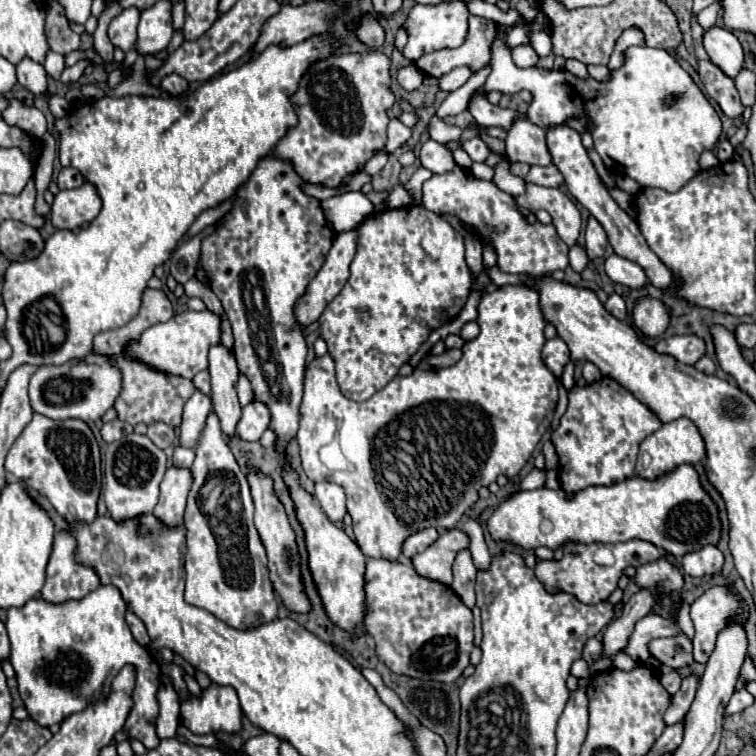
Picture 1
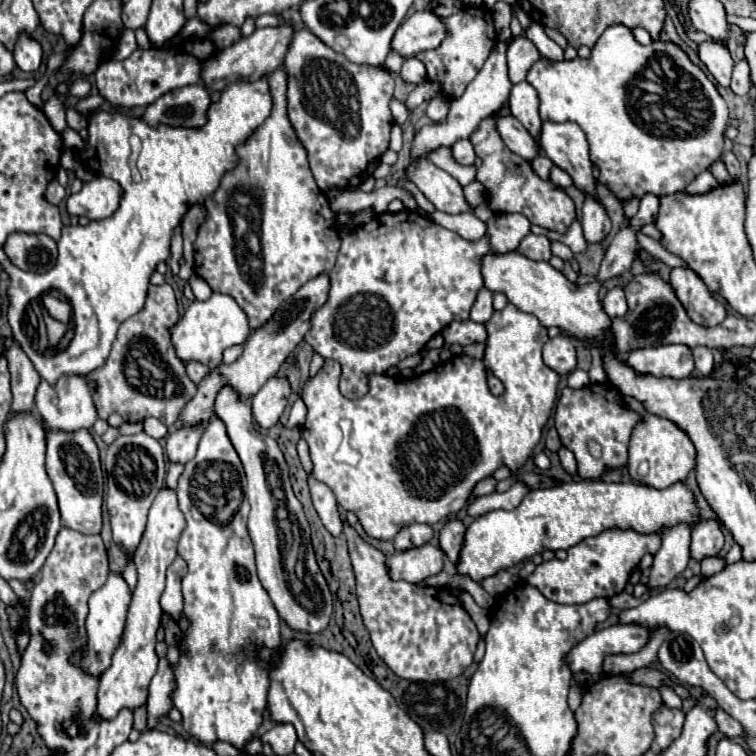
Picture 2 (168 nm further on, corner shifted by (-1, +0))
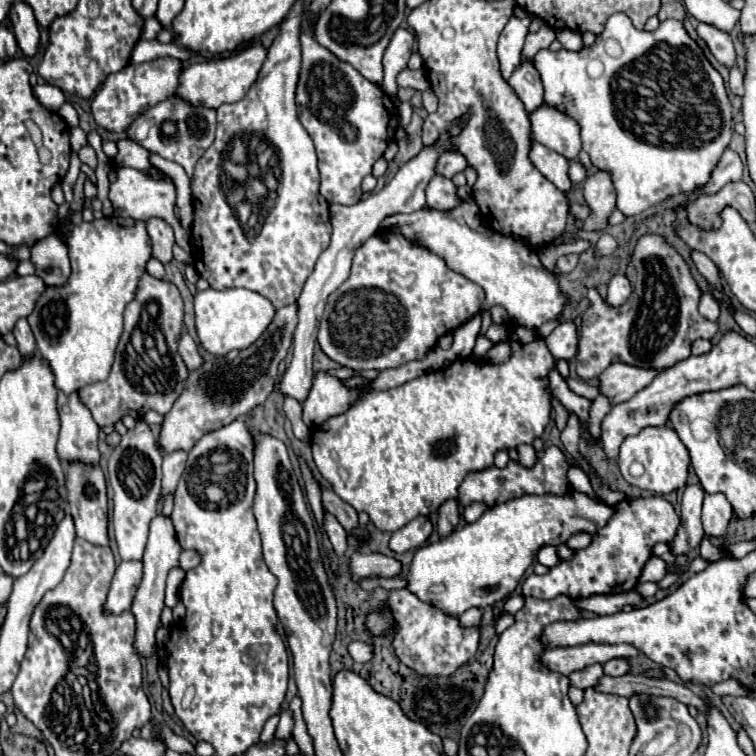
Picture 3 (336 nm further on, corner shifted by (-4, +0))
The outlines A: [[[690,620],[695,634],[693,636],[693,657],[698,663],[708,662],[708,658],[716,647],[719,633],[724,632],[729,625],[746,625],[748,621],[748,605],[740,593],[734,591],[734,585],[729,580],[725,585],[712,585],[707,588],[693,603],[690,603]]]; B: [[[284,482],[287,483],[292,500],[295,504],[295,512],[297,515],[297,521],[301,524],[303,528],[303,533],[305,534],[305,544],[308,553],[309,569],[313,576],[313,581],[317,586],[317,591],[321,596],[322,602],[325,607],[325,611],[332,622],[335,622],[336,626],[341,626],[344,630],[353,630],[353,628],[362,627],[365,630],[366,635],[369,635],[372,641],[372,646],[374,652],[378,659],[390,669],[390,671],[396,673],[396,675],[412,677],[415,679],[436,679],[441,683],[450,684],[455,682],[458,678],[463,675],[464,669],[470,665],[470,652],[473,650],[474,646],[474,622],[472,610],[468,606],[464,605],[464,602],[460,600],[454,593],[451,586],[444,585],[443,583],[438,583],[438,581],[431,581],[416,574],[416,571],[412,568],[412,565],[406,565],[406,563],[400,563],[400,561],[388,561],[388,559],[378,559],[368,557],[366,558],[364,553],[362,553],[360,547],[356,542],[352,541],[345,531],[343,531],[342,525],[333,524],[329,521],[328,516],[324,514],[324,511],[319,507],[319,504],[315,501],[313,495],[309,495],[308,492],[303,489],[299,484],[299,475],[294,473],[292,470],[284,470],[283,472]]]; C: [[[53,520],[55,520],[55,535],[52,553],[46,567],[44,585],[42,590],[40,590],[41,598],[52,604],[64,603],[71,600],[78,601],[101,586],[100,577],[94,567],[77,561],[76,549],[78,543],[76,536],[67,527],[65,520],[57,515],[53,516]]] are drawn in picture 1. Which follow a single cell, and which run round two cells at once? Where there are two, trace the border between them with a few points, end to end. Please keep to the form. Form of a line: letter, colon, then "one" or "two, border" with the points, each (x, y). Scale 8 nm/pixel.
A: one
B: two, border (367, 558), (363, 572), (364, 614), (362, 626)
C: one

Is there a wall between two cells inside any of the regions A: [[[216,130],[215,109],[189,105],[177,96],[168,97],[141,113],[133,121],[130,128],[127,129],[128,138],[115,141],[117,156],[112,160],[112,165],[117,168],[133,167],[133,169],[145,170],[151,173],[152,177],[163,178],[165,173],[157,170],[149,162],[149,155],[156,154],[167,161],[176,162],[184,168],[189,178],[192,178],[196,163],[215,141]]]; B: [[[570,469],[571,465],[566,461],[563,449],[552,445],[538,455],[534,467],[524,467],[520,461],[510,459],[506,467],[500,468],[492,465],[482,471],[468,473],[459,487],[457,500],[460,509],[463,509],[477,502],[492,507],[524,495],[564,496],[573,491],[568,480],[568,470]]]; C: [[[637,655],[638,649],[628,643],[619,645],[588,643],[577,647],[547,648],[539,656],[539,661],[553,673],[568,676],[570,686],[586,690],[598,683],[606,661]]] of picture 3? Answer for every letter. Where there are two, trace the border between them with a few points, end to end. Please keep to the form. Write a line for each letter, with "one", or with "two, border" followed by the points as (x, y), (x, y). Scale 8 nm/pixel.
A: two, border (128, 138), (136, 141), (150, 153)
B: one
C: two, border (602, 666), (598, 663), (589, 664), (567, 675)

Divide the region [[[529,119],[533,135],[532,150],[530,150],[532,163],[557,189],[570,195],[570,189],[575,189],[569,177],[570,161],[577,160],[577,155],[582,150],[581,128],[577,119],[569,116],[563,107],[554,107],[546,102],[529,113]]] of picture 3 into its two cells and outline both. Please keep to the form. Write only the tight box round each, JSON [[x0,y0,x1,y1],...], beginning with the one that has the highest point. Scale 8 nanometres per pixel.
[[529,103,582,161],[530,140,575,195]]

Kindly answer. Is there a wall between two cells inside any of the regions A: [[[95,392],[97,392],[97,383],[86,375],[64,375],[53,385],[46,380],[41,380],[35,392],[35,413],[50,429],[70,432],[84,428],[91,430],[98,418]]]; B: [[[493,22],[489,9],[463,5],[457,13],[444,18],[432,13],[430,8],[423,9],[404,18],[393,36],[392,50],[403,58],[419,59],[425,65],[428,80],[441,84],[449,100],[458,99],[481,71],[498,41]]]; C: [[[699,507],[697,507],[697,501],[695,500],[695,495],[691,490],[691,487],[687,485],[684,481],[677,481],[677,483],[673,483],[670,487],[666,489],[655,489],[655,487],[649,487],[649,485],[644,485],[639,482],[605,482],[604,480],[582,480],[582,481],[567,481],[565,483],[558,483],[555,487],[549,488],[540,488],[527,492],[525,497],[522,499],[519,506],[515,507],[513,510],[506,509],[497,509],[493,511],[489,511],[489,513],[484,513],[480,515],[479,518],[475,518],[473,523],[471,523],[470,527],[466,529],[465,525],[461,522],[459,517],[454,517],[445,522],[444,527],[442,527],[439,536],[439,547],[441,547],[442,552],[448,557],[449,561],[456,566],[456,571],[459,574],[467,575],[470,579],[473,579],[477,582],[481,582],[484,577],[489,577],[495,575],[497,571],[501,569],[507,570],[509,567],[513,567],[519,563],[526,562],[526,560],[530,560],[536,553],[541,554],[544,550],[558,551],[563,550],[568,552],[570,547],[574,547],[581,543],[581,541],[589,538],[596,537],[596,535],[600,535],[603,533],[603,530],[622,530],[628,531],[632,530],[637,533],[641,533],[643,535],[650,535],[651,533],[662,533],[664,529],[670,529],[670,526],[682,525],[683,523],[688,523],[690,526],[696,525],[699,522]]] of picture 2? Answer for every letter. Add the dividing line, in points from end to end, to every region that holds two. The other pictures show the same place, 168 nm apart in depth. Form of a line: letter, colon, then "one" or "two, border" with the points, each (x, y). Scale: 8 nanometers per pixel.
A: one
B: two, border (442, 18), (442, 23), (448, 35), (435, 48), (422, 50), (416, 56)
C: two, border (466, 529), (461, 548), (456, 566)

